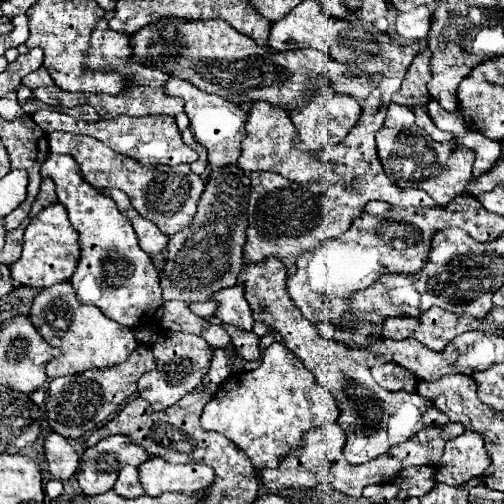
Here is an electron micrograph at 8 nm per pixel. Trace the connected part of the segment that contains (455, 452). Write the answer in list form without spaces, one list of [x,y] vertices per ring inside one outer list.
[[[466,430],[464,434],[446,442],[442,460],[436,464],[436,482],[450,486],[464,486],[472,476],[482,476],[488,468],[490,458],[484,450],[480,434]]]

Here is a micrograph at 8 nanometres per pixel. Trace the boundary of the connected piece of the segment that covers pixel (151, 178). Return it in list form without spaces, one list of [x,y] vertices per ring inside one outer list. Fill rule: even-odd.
[[[52,132],[48,136],[48,146],[54,154],[72,156],[80,166],[84,182],[88,182],[90,186],[120,188],[122,192],[126,192],[136,212],[154,222],[166,236],[172,236],[192,224],[198,200],[204,192],[204,180],[194,174],[188,164],[140,166],[136,160],[114,152],[100,140],[94,140],[90,136],[76,136],[70,132]]]

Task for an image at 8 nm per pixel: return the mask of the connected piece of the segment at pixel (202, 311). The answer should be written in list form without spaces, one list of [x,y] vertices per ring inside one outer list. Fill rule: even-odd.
[[[208,300],[208,302],[188,304],[188,308],[190,308],[196,316],[200,316],[200,318],[210,318],[210,316],[214,316],[214,310],[216,310],[218,306],[216,306],[216,302],[214,302],[214,300]]]

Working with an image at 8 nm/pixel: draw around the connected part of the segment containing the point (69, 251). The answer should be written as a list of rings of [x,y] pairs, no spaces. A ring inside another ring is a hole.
[[[60,202],[44,208],[24,232],[24,250],[16,264],[10,266],[12,278],[22,286],[48,288],[58,282],[70,280],[76,262],[80,260],[80,240],[74,226],[68,222],[68,214]]]

